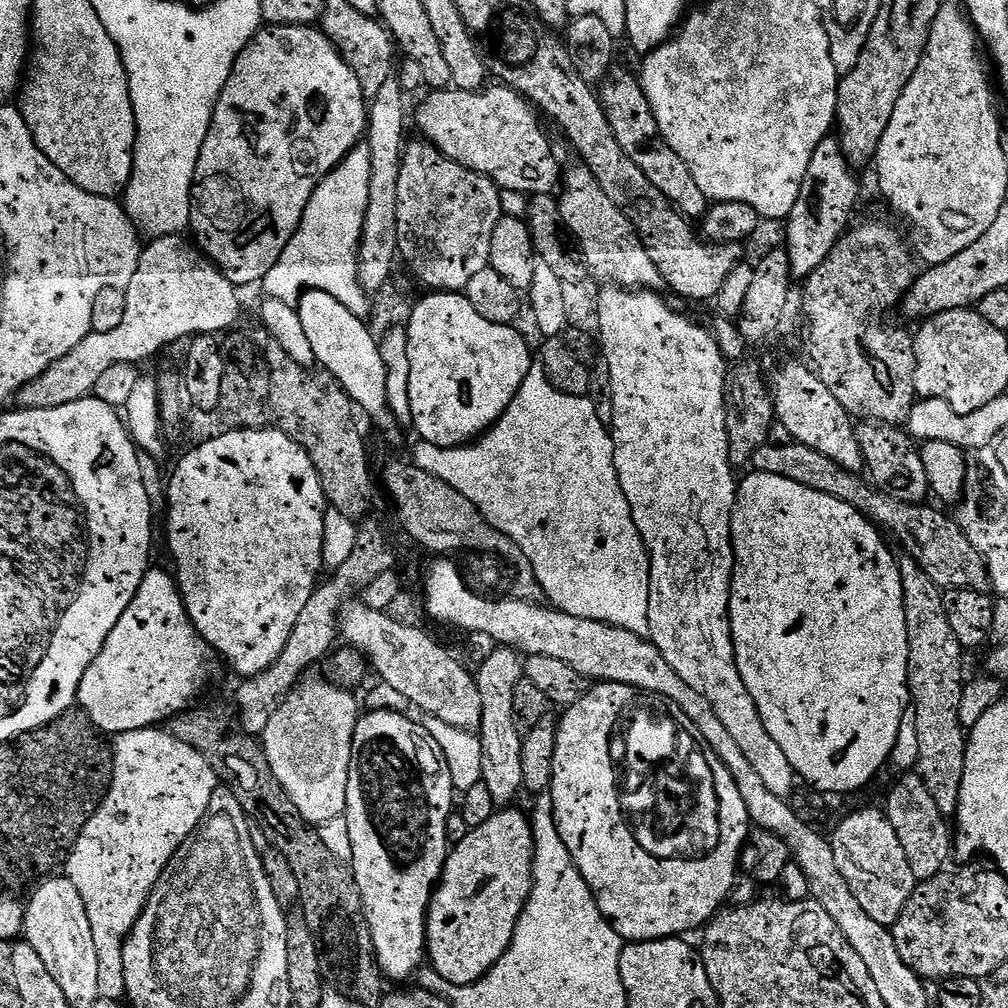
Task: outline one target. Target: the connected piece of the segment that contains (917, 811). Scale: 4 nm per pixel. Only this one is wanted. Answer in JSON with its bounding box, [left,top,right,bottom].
[888,774,954,882]

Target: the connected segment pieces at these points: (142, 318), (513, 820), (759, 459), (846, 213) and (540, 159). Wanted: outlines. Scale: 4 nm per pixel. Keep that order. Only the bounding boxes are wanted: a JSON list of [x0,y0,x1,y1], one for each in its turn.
[[18,235,240,408],[426,806,536,988],[751,443,989,591],[786,138,860,281],[414,86,562,196]]

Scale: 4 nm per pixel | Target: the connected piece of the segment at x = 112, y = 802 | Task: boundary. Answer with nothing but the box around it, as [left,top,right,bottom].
[66,728,218,1000]

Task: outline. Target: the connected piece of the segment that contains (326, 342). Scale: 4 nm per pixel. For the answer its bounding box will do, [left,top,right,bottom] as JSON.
[298,290,401,443]

